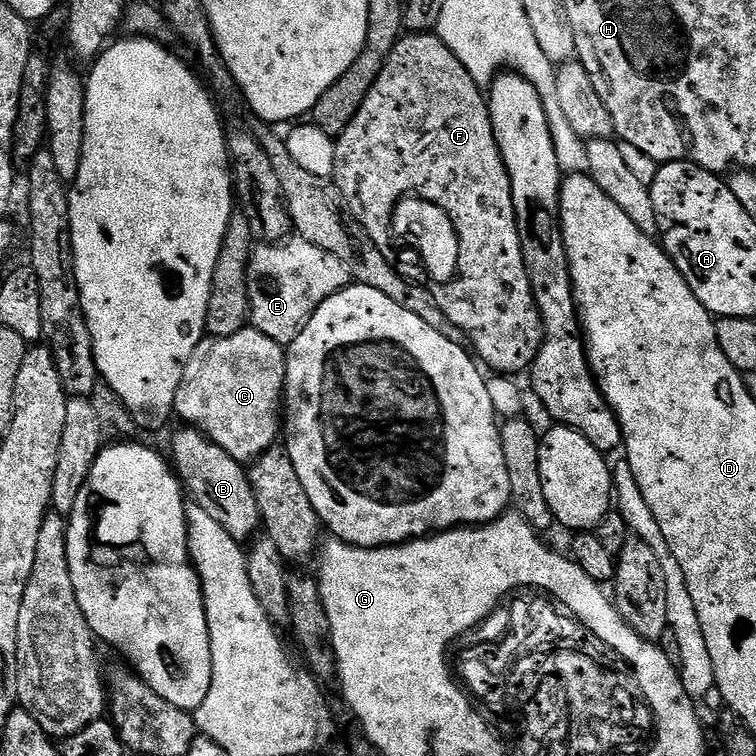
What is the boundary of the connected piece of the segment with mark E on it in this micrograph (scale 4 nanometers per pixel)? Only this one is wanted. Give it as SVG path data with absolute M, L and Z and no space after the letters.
M288 238L277 244L257 243L253 247L251 258L248 259L248 311L251 327L266 334L266 338L274 338L274 342L290 345L296 341L306 322L310 322L314 310L318 310L318 306L322 306L326 298L338 294L351 283L353 279L348 267L338 262L334 254L326 254L326 250L310 242L299 238Z

